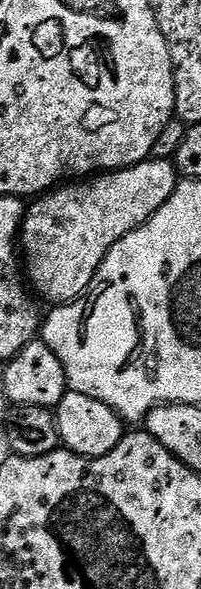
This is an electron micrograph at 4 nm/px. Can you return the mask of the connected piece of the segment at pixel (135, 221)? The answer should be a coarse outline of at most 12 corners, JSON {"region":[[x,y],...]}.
{"region":[[147,159],[31,200],[20,257],[66,305],[174,194]]}

